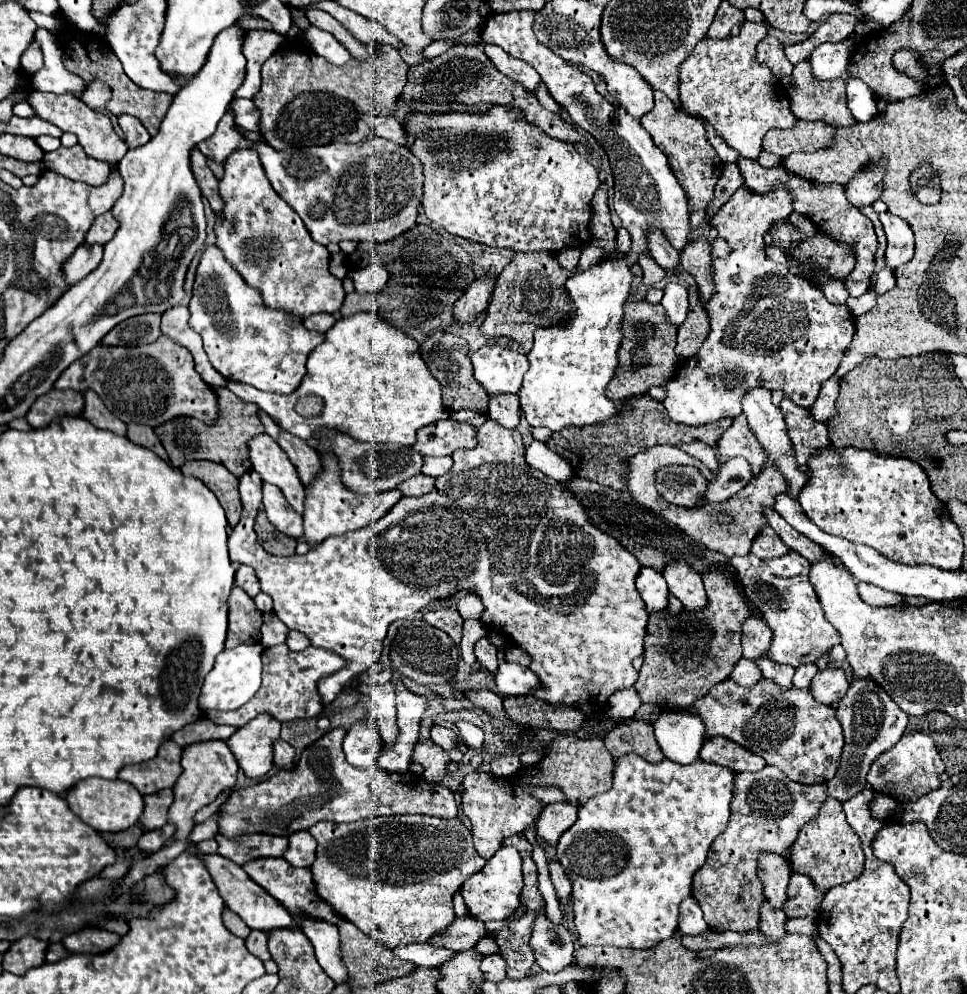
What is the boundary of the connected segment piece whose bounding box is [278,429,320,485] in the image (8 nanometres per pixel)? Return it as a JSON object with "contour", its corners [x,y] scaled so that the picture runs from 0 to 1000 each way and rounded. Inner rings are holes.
{"contour":[[[290,432],[287,448],[296,454],[296,458],[300,460],[300,464],[304,464],[304,468],[308,470],[310,482],[314,484],[314,488],[319,488],[321,482],[329,476],[329,470],[331,470],[329,456],[321,448],[321,444],[310,442],[310,440],[306,440],[306,438]]]}

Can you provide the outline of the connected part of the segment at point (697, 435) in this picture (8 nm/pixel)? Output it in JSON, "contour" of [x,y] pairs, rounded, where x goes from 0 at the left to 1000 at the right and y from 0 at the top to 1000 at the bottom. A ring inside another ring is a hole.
{"contour":[[[660,397],[651,401],[656,401],[656,407],[660,407],[656,415],[645,415],[643,420],[639,420],[639,424],[631,424],[627,428],[612,428],[606,432],[581,432],[579,436],[571,436],[571,440],[565,444],[565,450],[583,460],[592,468],[596,480],[616,484],[631,492],[649,494],[647,476],[651,472],[647,464],[658,456],[668,454],[676,448],[703,448],[718,444],[726,444],[738,450],[745,444],[745,438],[757,428],[757,422],[751,420],[747,424],[738,424],[738,428],[714,432],[711,428],[701,428],[693,424],[687,407],[683,403],[676,403],[672,397]]]}

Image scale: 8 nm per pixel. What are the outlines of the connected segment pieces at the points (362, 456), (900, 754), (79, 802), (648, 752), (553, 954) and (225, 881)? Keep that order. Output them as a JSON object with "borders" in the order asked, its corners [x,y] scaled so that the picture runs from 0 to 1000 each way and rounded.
{"borders":[[[[358,438],[341,440],[341,444],[333,444],[329,452],[345,454],[347,460],[352,460],[354,484],[360,492],[368,496],[393,496],[393,494],[410,492],[412,486],[436,476],[436,468],[438,468],[438,460],[426,450],[407,448],[407,446],[378,446]]],[[[958,737],[935,739],[920,756],[912,758],[900,772],[896,786],[906,798],[918,800],[929,808],[949,806],[953,800],[972,794],[972,780],[976,778],[976,768],[970,760],[966,745]]],[[[103,782],[85,784],[66,802],[77,820],[81,820],[83,826],[87,826],[99,836],[128,836],[143,826],[149,814],[147,800],[139,794],[139,790],[124,784],[103,784]]],[[[666,725],[641,727],[637,733],[627,737],[625,749],[635,764],[645,758],[651,758],[651,756],[660,758],[662,762],[666,762],[672,768],[685,768],[689,764],[676,741],[674,729],[670,729]]],[[[558,921],[552,929],[548,953],[554,961],[554,969],[569,979],[585,975],[594,965],[594,943],[583,931],[573,931]]],[[[194,848],[192,856],[203,860],[213,870],[213,874],[219,880],[219,886],[223,888],[225,898],[232,904],[234,912],[238,912],[259,935],[283,937],[283,935],[300,935],[304,931],[304,923],[296,916],[296,912],[290,910],[283,902],[279,902],[267,888],[259,886],[259,882],[254,882],[254,876],[248,870],[240,868],[234,862],[228,862],[225,858],[207,858],[203,848]]]]}

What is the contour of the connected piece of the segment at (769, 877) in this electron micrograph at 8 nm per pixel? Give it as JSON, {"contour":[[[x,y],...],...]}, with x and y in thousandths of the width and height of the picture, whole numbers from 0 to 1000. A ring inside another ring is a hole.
{"contour":[[[790,856],[784,862],[784,882],[788,884],[792,904],[800,912],[809,914],[809,908],[813,906],[813,890],[817,884],[817,872],[811,862]]]}

